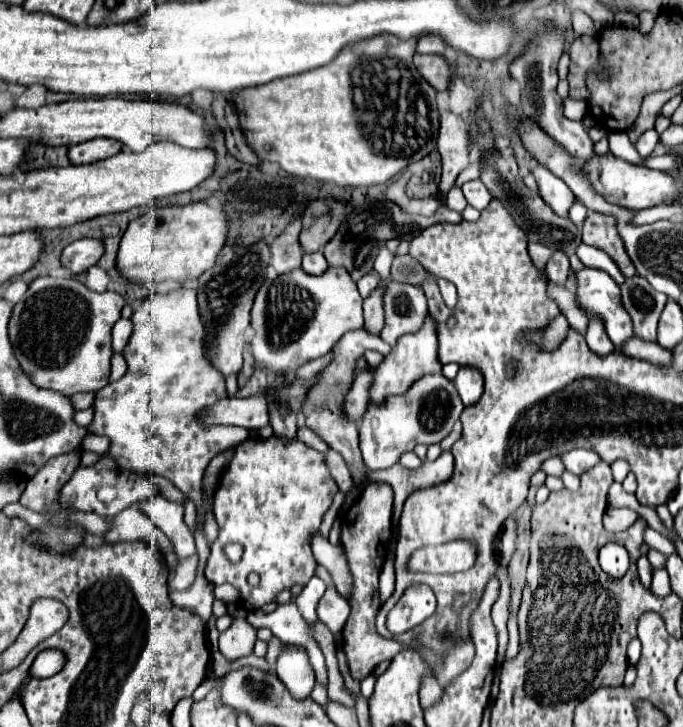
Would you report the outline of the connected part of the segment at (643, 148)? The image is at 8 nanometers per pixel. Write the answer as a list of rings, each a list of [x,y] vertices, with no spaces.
[[[648,129],[648,131],[644,131],[642,133],[642,137],[638,139],[638,143],[636,143],[636,149],[638,149],[638,153],[642,155],[642,157],[648,157],[650,153],[652,153],[652,149],[654,149],[654,145],[658,143],[658,133],[656,133],[656,129]]]

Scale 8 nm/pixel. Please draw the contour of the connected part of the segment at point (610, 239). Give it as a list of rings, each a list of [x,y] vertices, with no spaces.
[[[588,211],[588,217],[582,227],[582,241],[586,245],[606,251],[612,257],[612,261],[618,265],[618,269],[622,271],[624,277],[632,277],[636,273],[636,269],[624,249],[624,241],[618,235],[616,217]]]

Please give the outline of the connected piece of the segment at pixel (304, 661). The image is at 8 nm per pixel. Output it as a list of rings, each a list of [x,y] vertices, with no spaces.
[[[284,651],[276,662],[275,672],[294,697],[310,697],[314,671],[306,653]]]

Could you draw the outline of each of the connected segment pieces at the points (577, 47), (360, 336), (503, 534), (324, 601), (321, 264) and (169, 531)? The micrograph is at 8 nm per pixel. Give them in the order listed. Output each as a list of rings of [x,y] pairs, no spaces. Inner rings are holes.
[[[596,35],[590,37],[576,37],[572,47],[570,47],[570,97],[574,99],[584,99],[588,101],[588,91],[586,91],[586,73],[590,69],[600,69],[600,49],[598,49],[598,39]]]
[[[360,327],[358,331],[346,333],[346,335],[340,339],[340,343],[334,347],[336,359],[334,359],[326,369],[322,369],[320,379],[318,379],[318,383],[312,387],[312,391],[308,393],[308,399],[306,399],[304,409],[302,409],[302,411],[304,411],[304,417],[306,417],[306,425],[312,427],[332,449],[336,449],[336,451],[344,457],[356,489],[364,489],[364,485],[366,485],[366,481],[368,481],[368,467],[364,465],[362,455],[360,455],[356,423],[352,423],[352,421],[348,421],[348,419],[344,417],[344,413],[342,413],[342,401],[344,401],[346,393],[350,391],[350,383],[352,383],[356,359],[367,350],[376,350],[386,356],[391,352],[392,347],[384,343],[376,333],[368,333],[366,327]],[[356,469],[360,469],[360,473],[356,473]]]
[[[506,519],[499,533],[500,541],[500,563],[508,565],[512,553],[516,551],[516,523],[514,519]]]
[[[328,587],[316,607],[316,615],[337,638],[350,615],[350,605],[334,587]]]
[[[310,253],[302,257],[302,269],[310,275],[320,275],[324,273],[324,269],[328,269],[328,263],[324,261],[322,253]]]
[[[152,497],[144,503],[140,503],[142,513],[146,513],[152,523],[156,527],[160,527],[166,537],[172,541],[174,551],[180,559],[196,555],[196,545],[194,545],[194,537],[190,533],[190,529],[184,523],[184,507],[178,503],[172,503],[168,499],[160,497]]]

